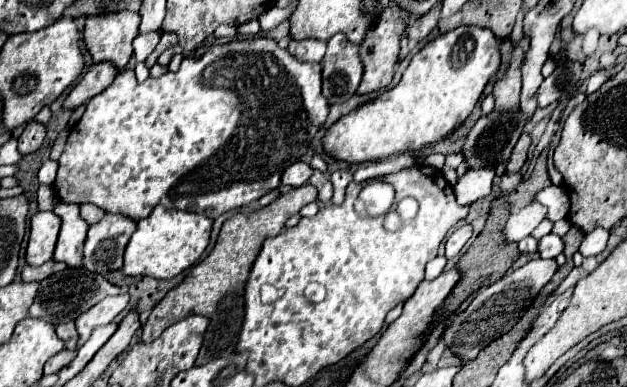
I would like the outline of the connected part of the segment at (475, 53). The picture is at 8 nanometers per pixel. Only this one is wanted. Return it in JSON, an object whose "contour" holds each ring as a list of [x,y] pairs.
{"contour":[[[457,27],[427,43],[409,63],[401,81],[381,97],[343,115],[323,137],[325,151],[349,163],[379,161],[403,151],[423,149],[437,143],[459,127],[485,85],[501,65],[501,39],[491,29]]]}

